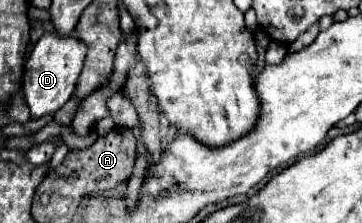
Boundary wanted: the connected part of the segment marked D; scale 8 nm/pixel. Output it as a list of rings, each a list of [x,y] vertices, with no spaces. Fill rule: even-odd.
[[[43,34],[35,44],[31,56],[25,62],[23,90],[25,100],[31,110],[31,118],[39,118],[43,114],[57,112],[73,94],[79,72],[83,68],[83,56],[87,54],[87,46],[75,36],[59,36],[59,34]]]

